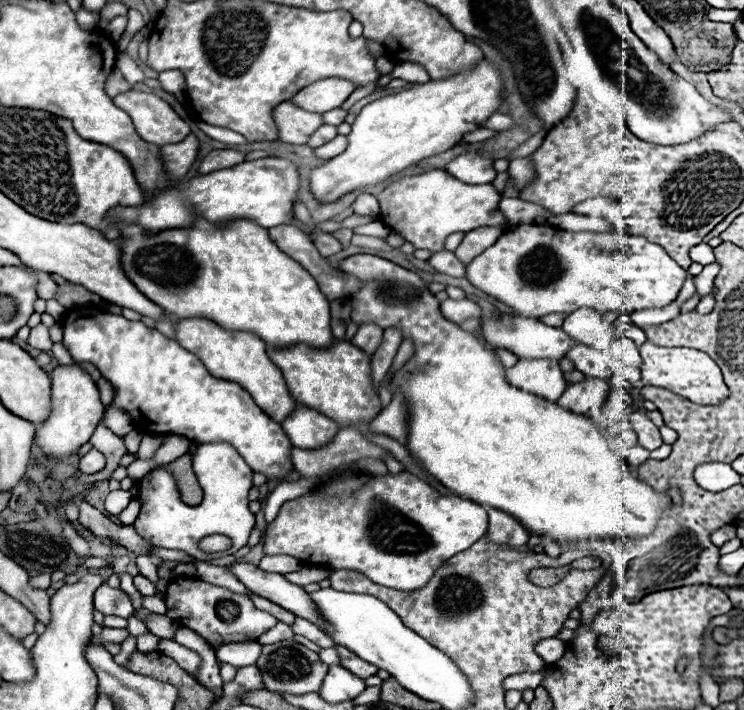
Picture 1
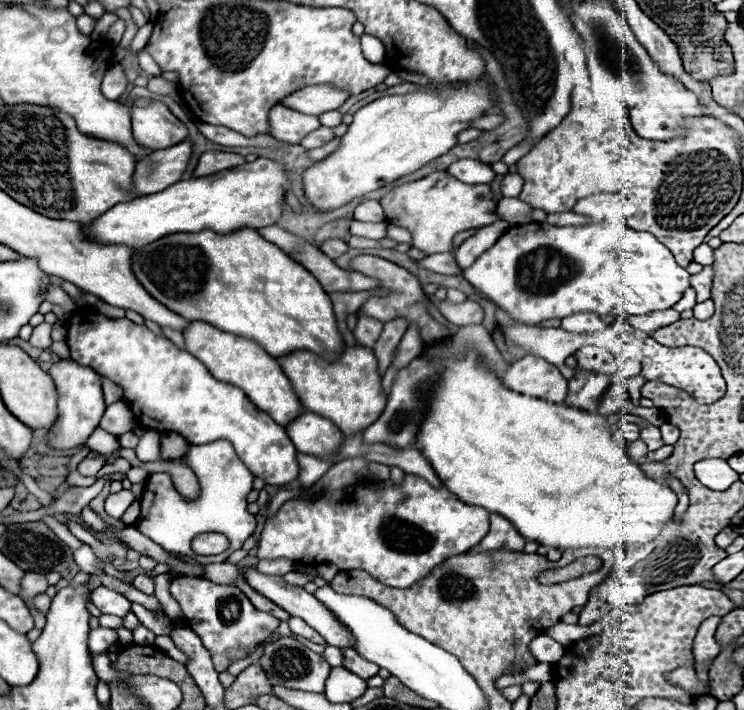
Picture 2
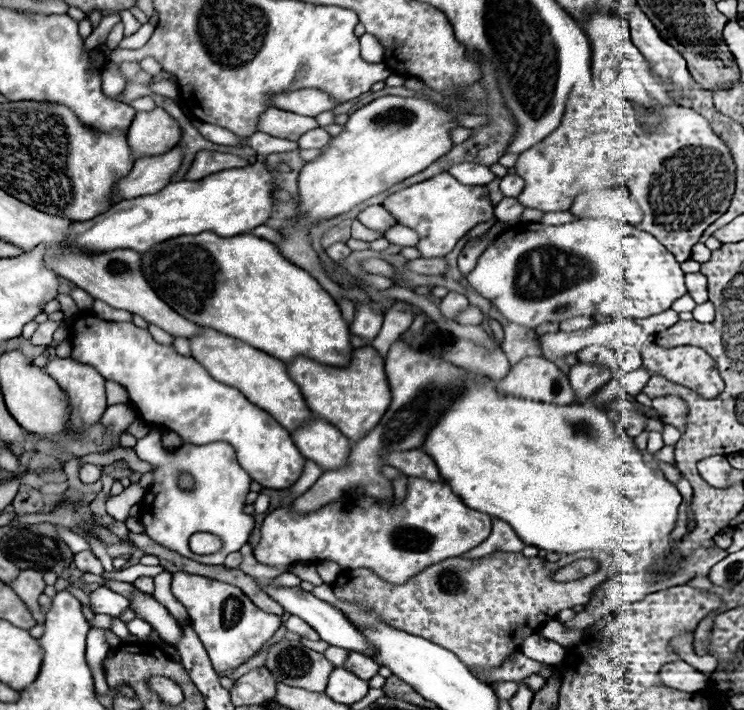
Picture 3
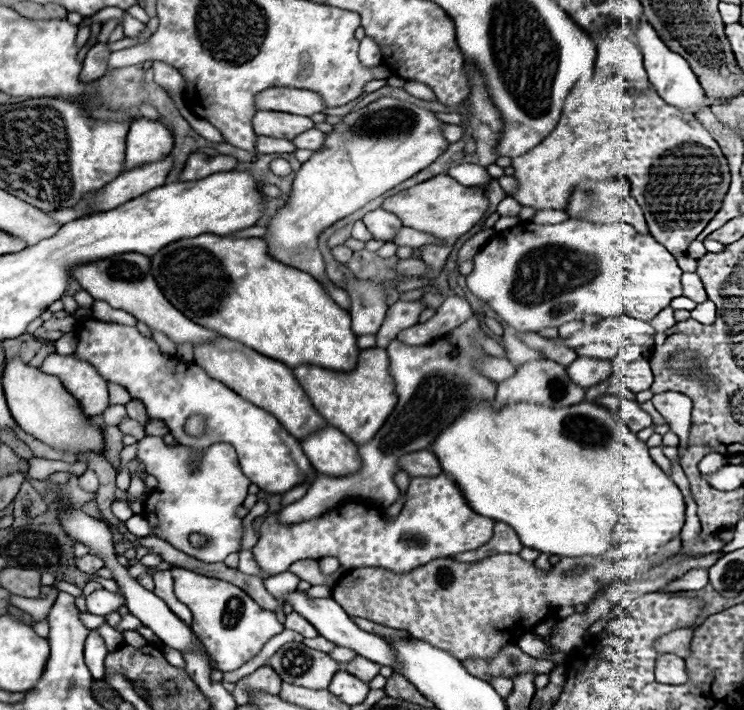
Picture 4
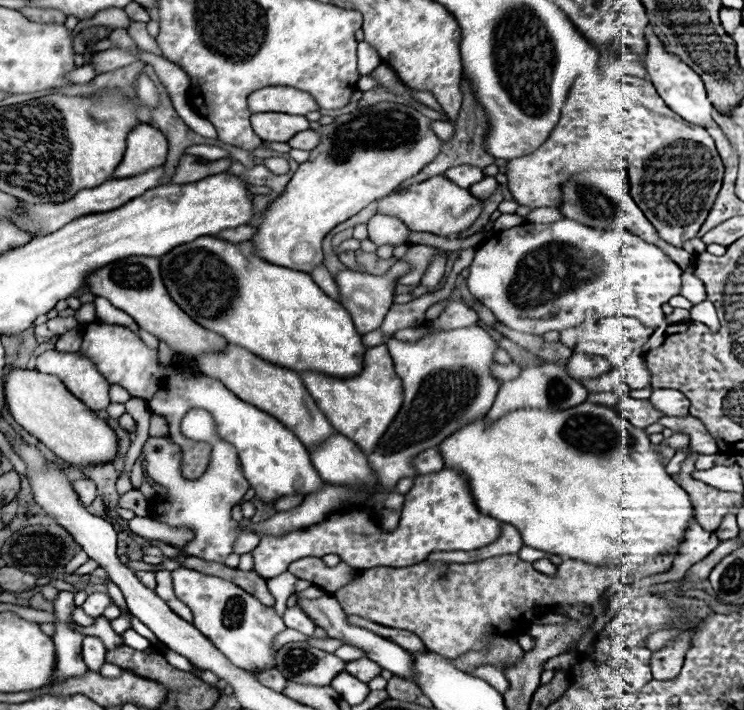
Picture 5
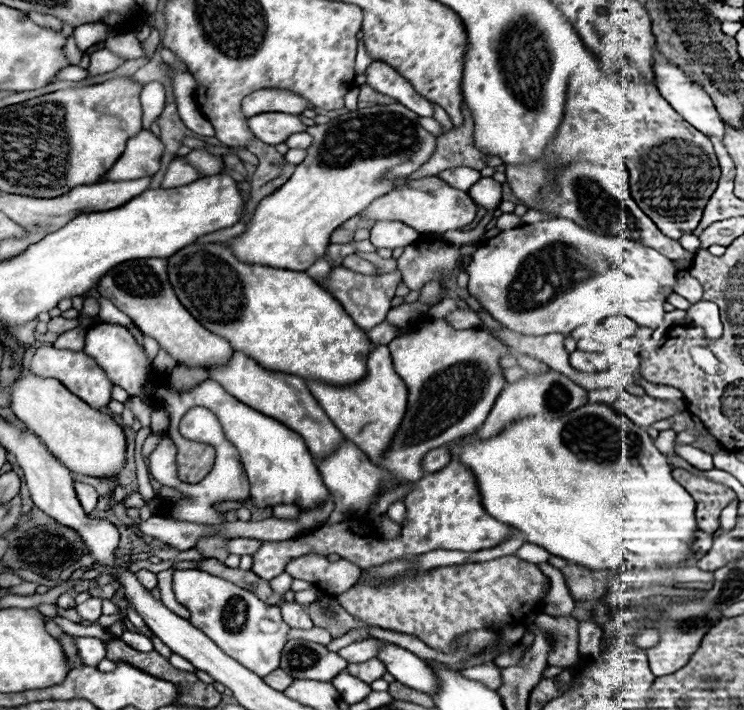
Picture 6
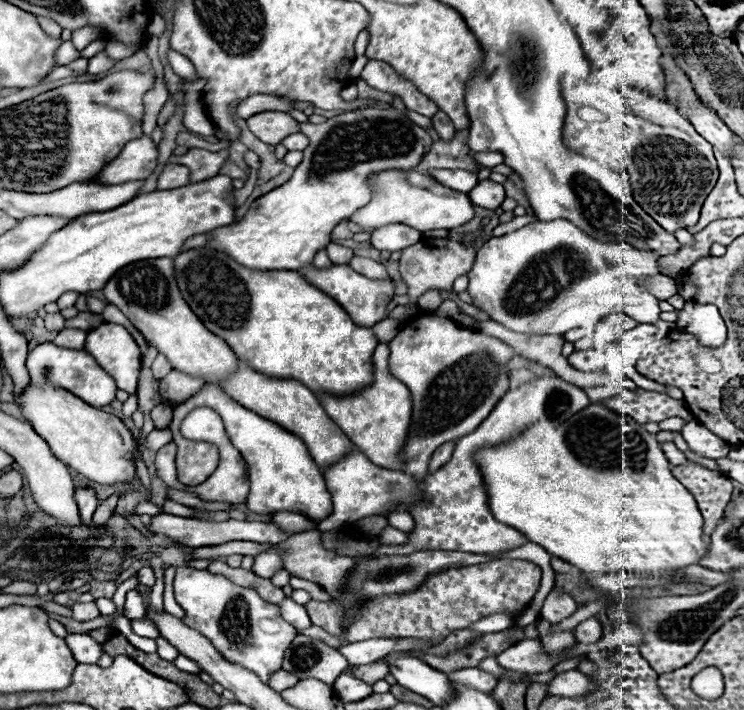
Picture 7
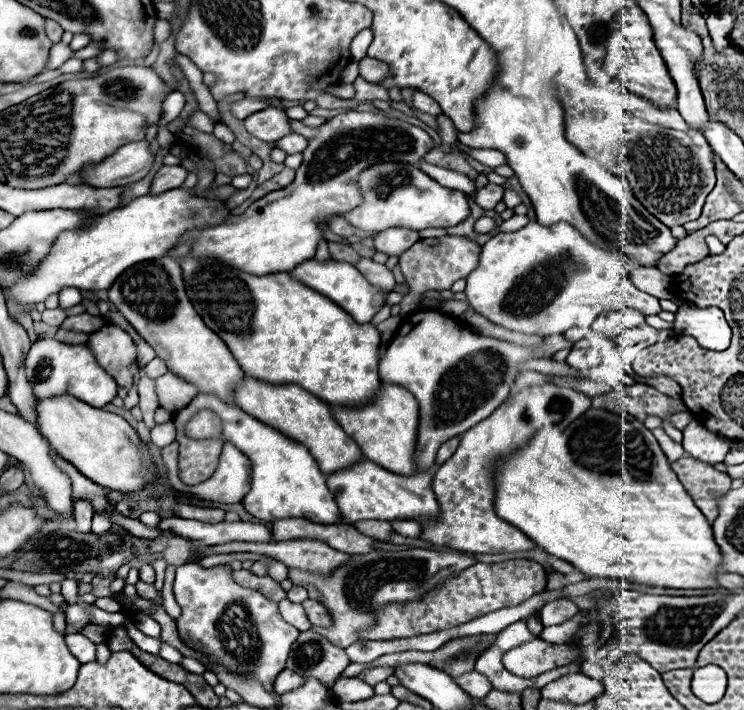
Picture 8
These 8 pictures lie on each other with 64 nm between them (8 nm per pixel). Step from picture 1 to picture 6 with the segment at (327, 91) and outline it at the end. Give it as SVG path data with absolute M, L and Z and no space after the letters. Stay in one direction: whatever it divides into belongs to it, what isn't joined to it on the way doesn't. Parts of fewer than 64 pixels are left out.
M266 88L256 90L250 96L244 98L242 110L246 116L254 116L260 112L290 112L290 114L302 114L306 108L312 108L312 104L302 98L296 92L290 90L278 90L278 88Z

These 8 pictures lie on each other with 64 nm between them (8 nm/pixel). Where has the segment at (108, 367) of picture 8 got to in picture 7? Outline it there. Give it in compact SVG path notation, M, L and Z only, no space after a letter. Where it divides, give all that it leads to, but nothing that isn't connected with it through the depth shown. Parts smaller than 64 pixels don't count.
M102 324L96 330L90 330L86 336L86 348L90 356L96 358L96 362L116 380L116 386L120 390L126 390L128 394L136 394L138 388L138 376L142 368L142 354L130 332L120 324Z

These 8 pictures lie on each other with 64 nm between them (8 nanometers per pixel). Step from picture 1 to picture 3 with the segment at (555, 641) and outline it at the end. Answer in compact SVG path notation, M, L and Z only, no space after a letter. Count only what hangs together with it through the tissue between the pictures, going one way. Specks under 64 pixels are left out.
M534 634L532 638L524 640L524 646L522 646L522 652L536 660L536 662L542 662L542 664L550 664L550 666L556 666L562 662L564 654L566 654L566 648L552 642L552 640L546 640L542 638L540 634Z

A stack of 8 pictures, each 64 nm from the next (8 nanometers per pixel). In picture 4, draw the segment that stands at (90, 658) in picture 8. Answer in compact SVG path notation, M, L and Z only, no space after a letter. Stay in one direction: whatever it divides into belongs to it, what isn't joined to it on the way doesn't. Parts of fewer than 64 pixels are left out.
M90 630L88 638L86 638L84 660L86 660L86 666L92 672L92 678L96 682L104 680L104 658L106 658L106 654L108 654L108 650L106 650L102 636L96 630Z

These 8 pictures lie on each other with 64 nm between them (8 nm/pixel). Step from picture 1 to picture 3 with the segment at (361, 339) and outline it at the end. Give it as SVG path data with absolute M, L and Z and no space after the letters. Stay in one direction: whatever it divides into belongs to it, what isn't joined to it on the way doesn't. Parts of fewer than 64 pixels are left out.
M370 302L356 306L356 318L350 326L352 334L364 338L370 344L376 338L376 334L380 332L380 328L382 328L382 316L370 308Z

